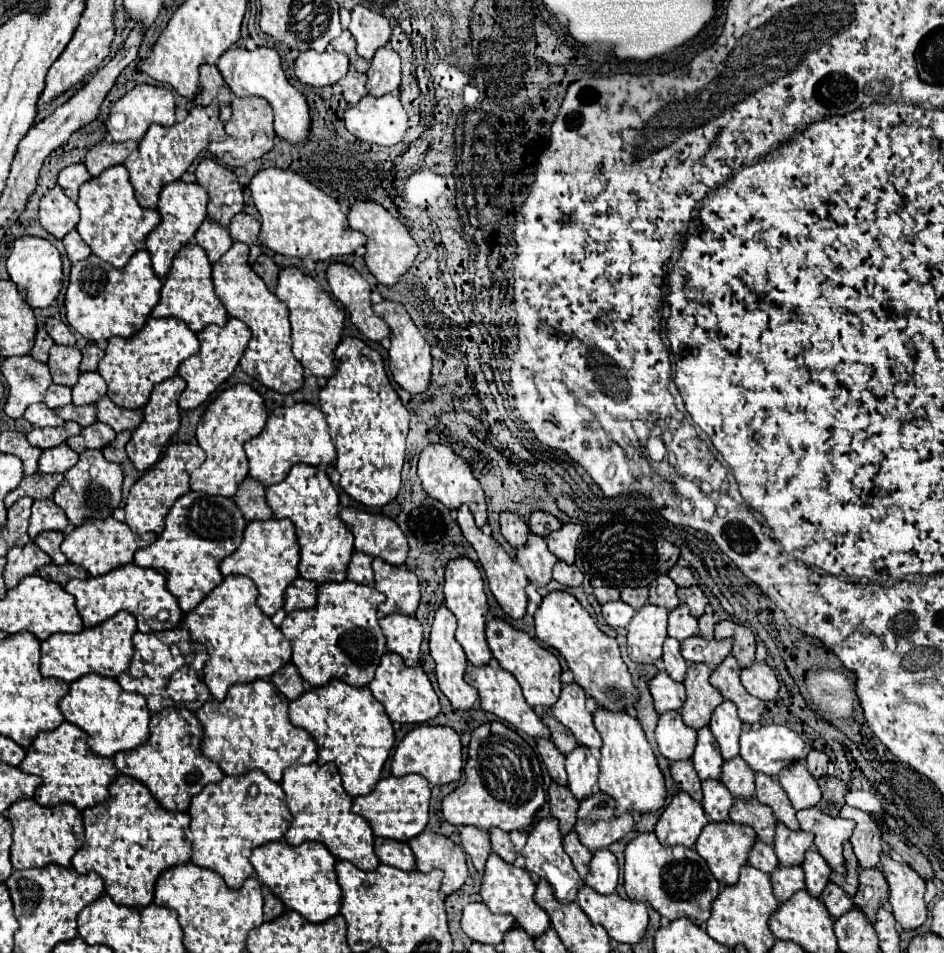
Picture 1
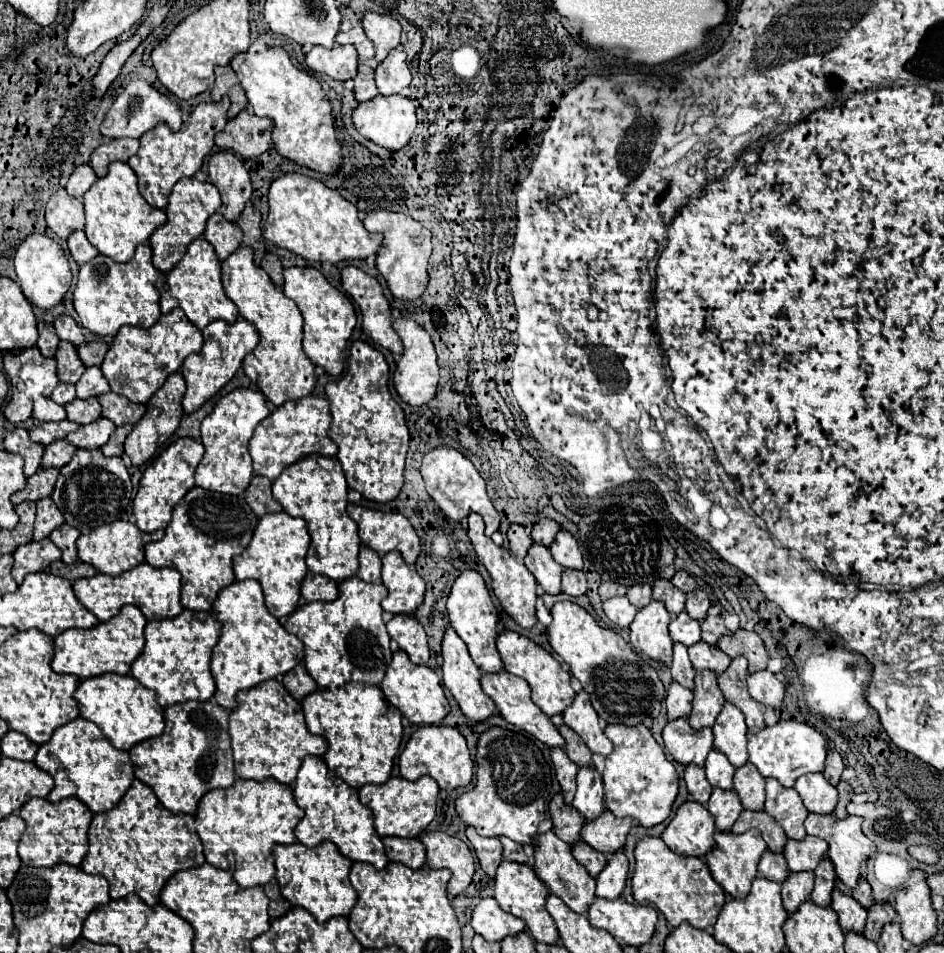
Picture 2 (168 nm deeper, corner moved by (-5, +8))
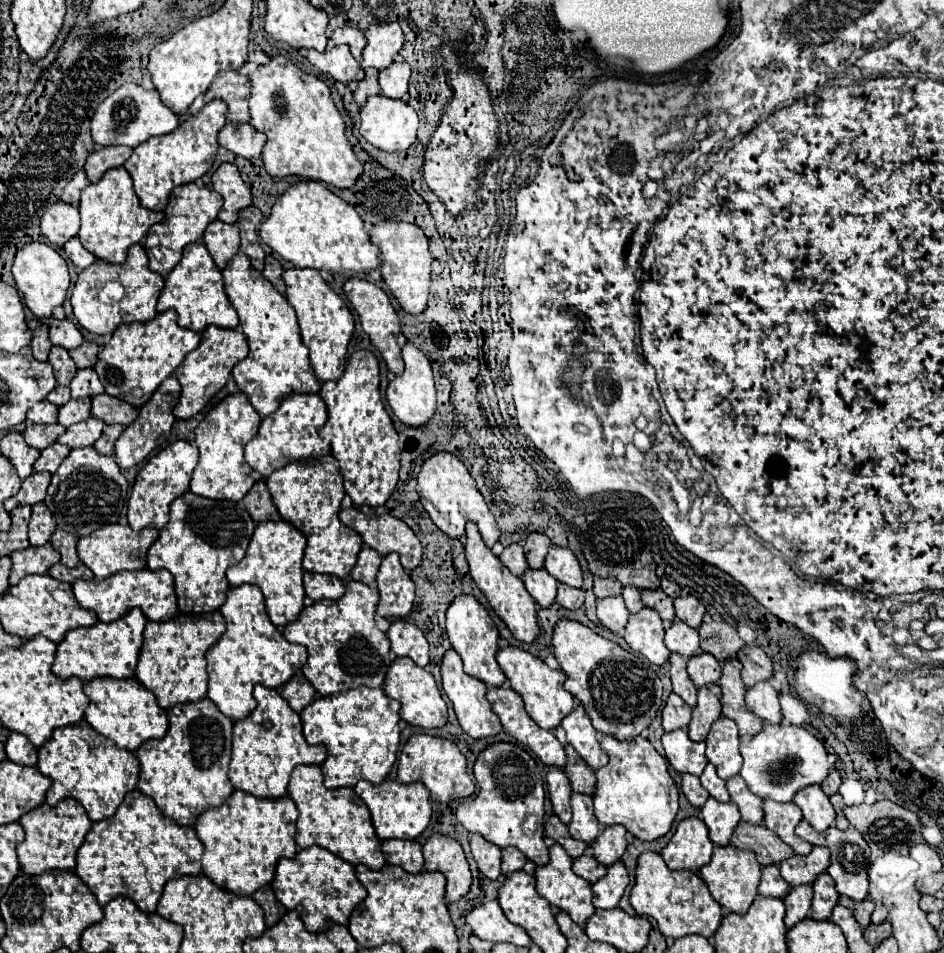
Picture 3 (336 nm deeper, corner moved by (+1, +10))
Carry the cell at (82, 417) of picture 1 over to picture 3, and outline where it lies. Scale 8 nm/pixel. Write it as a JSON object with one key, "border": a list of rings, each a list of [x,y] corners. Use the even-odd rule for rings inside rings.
{"border":[[[78,398],[78,400],[70,400],[68,404],[60,406],[60,414],[58,414],[58,422],[62,426],[72,426],[72,424],[78,424],[82,420],[88,420],[92,414],[90,414],[90,398]]]}

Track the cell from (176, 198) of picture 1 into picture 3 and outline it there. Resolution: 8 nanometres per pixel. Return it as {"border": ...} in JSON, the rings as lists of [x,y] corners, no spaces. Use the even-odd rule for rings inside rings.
{"border":[[[194,182],[174,188],[172,194],[170,194],[168,206],[164,210],[164,220],[154,224],[148,230],[148,236],[144,240],[144,248],[150,256],[152,272],[158,272],[160,276],[168,276],[168,272],[180,262],[184,246],[190,244],[190,242],[196,242],[198,238],[202,238],[204,228],[218,216],[220,208],[222,208],[222,196],[214,190],[210,190],[210,188],[198,188]],[[150,251],[156,260],[152,258]]]}

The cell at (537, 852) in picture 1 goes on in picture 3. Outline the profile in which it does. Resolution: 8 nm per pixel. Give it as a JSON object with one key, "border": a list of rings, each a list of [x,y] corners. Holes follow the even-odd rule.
{"border":[[[560,844],[550,846],[550,862],[544,866],[536,866],[534,876],[536,876],[536,890],[540,896],[544,896],[552,906],[566,910],[576,924],[586,924],[588,916],[592,916],[592,912],[596,910],[592,904],[590,882],[572,872],[572,858],[564,852],[564,848],[560,848]]]}

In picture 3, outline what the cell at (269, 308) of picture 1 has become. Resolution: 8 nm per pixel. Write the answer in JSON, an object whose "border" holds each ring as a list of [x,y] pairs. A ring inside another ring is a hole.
{"border":[[[238,252],[222,270],[224,292],[240,318],[240,330],[246,334],[250,352],[232,370],[238,388],[248,394],[252,406],[260,416],[272,414],[280,400],[290,394],[318,394],[320,384],[308,360],[308,348],[300,340],[298,320],[288,300],[252,268],[248,256]]]}

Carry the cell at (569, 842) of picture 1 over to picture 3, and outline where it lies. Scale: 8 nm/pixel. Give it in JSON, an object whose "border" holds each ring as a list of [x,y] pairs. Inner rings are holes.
{"border":[[[582,854],[574,858],[574,872],[588,882],[596,882],[606,874],[606,866],[602,866],[592,854]]]}

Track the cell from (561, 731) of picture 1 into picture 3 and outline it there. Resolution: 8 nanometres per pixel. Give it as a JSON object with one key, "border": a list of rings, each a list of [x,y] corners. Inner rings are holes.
{"border":[[[566,744],[566,756],[568,756],[568,762],[564,766],[564,772],[570,778],[574,792],[594,794],[594,788],[596,788],[594,770],[584,760],[580,760],[580,754],[574,750],[572,744]]]}

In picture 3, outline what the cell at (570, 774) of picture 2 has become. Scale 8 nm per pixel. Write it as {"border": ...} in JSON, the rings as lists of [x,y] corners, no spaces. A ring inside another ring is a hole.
{"border":[[[550,766],[550,772],[546,776],[548,782],[548,794],[554,806],[556,816],[568,824],[568,820],[572,818],[572,810],[570,810],[570,794],[572,794],[572,786],[568,776],[562,772],[562,768],[558,766]]]}

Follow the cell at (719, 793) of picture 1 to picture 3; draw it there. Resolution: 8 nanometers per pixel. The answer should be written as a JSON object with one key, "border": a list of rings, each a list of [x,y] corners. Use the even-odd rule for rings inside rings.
{"border":[[[708,798],[702,806],[702,820],[710,830],[710,840],[718,846],[726,846],[736,824],[740,822],[740,812],[732,802],[718,802]]]}

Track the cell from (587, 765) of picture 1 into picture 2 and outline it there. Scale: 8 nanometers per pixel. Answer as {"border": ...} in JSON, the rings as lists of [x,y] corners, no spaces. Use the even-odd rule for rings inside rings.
{"border":[[[578,770],[578,790],[572,806],[582,814],[584,822],[592,822],[604,812],[604,786],[598,770]]]}

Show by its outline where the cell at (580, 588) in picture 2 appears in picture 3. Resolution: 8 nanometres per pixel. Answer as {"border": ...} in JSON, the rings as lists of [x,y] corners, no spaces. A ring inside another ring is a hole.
{"border":[[[558,584],[558,596],[556,596],[556,602],[562,604],[564,608],[570,608],[570,610],[578,610],[582,608],[584,604],[584,592],[580,588],[572,588],[568,584]]]}

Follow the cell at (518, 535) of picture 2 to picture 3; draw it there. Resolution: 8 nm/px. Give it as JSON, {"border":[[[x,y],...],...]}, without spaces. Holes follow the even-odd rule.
{"border":[[[510,544],[504,548],[504,552],[500,554],[500,560],[508,566],[508,570],[512,570],[516,576],[522,576],[522,572],[528,568],[526,556],[524,556],[524,548],[522,544]]]}

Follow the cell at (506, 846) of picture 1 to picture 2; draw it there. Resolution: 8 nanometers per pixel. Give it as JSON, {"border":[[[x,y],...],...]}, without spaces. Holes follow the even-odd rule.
{"border":[[[502,836],[500,842],[502,842],[502,846],[504,846],[504,860],[526,864],[528,858],[526,858],[526,854],[524,854],[524,850],[522,850],[522,846],[520,846],[518,842],[514,842],[514,840],[506,838],[506,836]]]}

